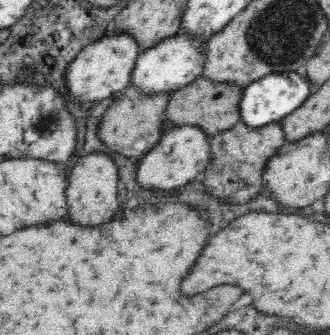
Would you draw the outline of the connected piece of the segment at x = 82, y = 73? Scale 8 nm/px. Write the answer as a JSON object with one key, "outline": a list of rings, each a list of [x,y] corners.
{"outline":[[[113,31],[110,35],[99,37],[88,48],[84,48],[76,56],[76,60],[68,66],[66,72],[68,94],[71,94],[76,102],[86,105],[119,94],[122,89],[130,86],[136,60],[142,51],[133,36],[125,32]]]}

